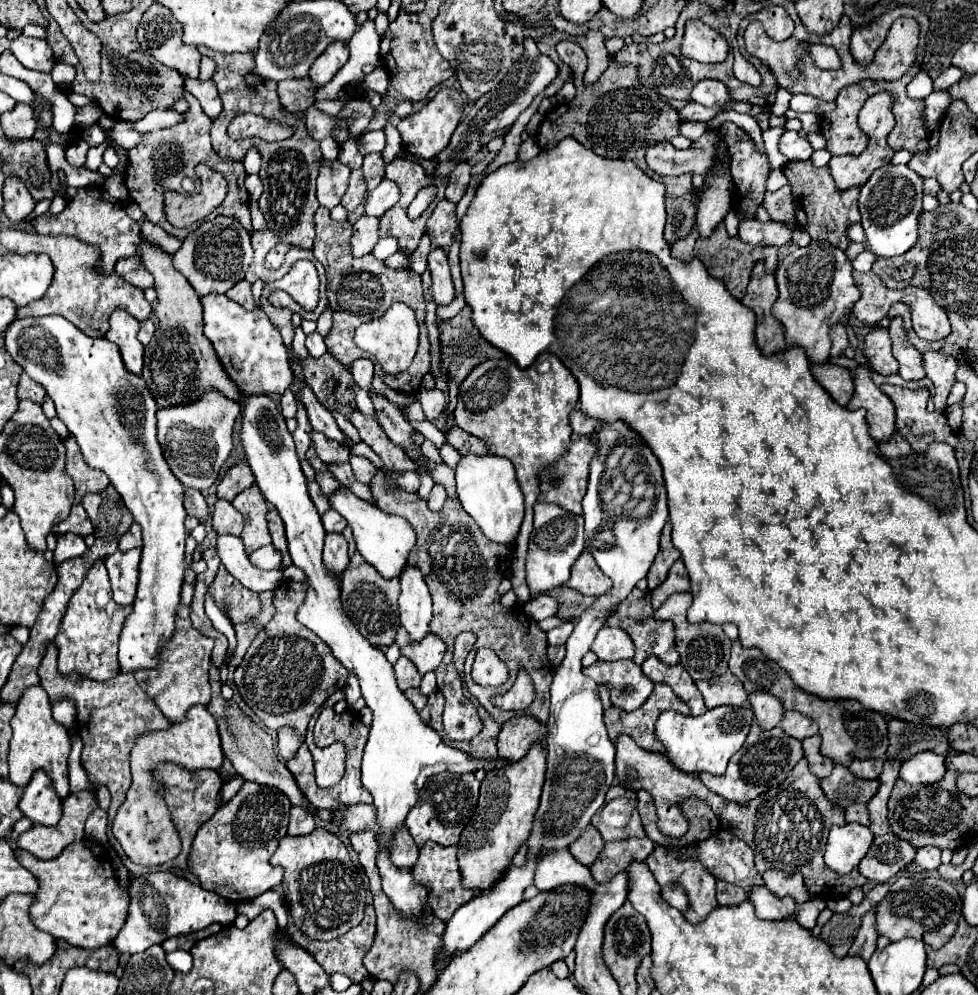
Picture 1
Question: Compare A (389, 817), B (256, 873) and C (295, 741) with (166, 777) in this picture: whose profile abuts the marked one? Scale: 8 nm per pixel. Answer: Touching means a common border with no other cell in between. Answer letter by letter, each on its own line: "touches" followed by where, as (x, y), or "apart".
A: apart
B: touches (195, 835)
C: apart

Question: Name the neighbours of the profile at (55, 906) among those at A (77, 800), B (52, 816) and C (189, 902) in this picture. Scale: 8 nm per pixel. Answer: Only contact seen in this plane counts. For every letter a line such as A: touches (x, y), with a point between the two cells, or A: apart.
A: touches (50, 858)
B: apart
C: touches (125, 917)

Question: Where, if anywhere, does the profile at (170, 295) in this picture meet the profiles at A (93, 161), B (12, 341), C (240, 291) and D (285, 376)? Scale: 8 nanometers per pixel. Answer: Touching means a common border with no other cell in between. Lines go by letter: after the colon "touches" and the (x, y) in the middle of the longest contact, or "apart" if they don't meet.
A: apart
B: touches (149, 392)
C: apart
D: touches (216, 352)

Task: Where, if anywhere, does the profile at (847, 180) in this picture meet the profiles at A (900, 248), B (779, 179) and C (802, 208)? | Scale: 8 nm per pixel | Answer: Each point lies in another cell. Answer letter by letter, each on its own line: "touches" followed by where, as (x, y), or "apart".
A: touches (874, 172)
B: apart
C: touches (835, 183)

